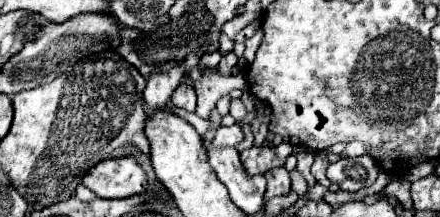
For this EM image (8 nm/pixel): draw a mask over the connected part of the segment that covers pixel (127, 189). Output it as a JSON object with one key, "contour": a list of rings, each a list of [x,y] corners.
{"contour":[[[133,157],[107,159],[87,171],[83,185],[101,199],[125,199],[147,189],[147,177]]]}

